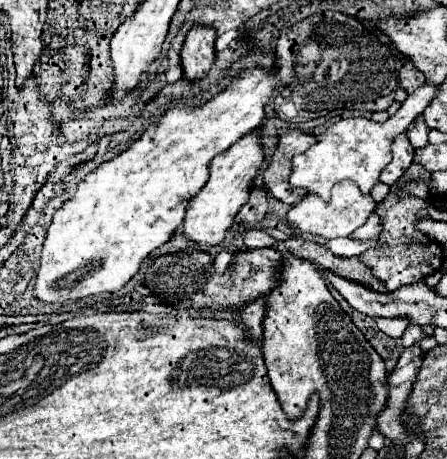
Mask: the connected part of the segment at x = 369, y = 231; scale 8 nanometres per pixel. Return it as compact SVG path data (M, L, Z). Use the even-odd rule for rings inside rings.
M372 213L372 215L368 217L368 221L366 221L360 229L356 229L350 237L356 239L356 241L360 241L360 239L378 239L380 229L382 229L382 221L380 221L378 215Z

